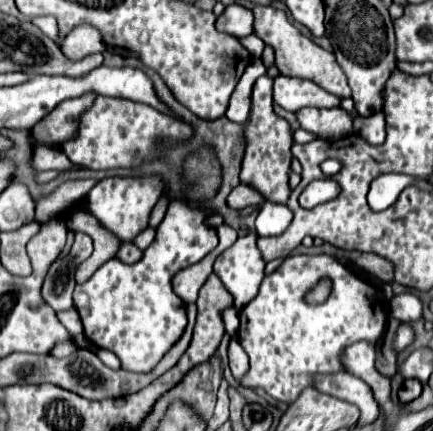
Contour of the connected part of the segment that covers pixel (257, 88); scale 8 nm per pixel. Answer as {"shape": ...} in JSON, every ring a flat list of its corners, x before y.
{"shape":[[263,75,255,81,253,93,251,93,251,119,247,123,247,149,241,165,241,183,255,187,263,199,271,203,287,203,289,199,289,171,291,171,291,145,293,135,289,131,289,123,275,115,273,111,273,99,271,99,273,79,269,75]]}

